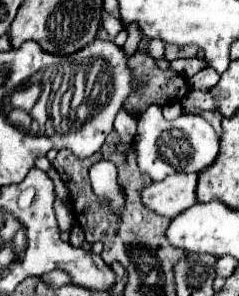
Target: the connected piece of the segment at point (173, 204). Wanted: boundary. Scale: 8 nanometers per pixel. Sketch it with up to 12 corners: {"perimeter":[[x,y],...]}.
{"perimeter":[[197,173],[141,191],[147,209],[175,217],[197,203]]}

